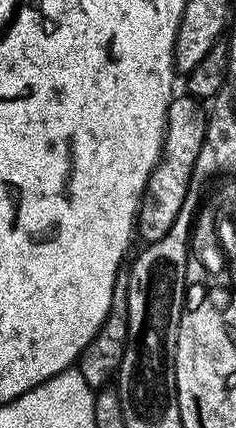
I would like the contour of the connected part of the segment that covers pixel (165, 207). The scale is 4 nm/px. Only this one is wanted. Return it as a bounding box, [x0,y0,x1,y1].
[136,95,206,245]

